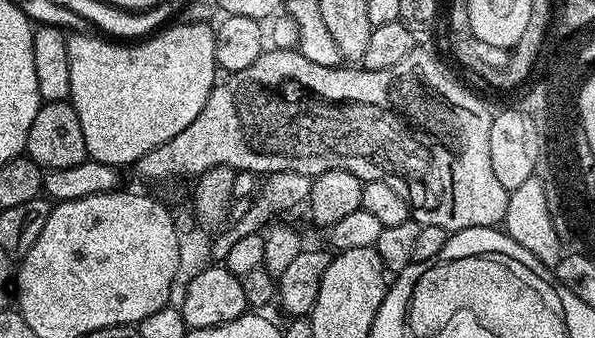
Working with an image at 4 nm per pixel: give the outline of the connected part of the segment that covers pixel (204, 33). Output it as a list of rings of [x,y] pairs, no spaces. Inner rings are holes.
[[[170,23],[168,26],[153,32],[148,38],[141,38],[133,43],[114,42],[109,38],[90,36],[88,34],[73,34],[68,37],[67,59],[71,62],[71,94],[69,100],[75,114],[79,114],[79,126],[83,126],[83,138],[85,139],[85,151],[88,159],[97,160],[100,164],[112,164],[114,166],[122,166],[121,164],[136,165],[139,158],[143,158],[151,150],[163,146],[163,142],[175,138],[175,134],[187,130],[187,126],[191,126],[191,122],[195,122],[195,114],[199,114],[199,110],[203,110],[203,106],[213,89],[212,83],[214,81],[215,66],[217,65],[215,38],[213,37],[214,29],[208,23],[176,23]]]

